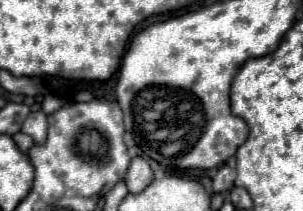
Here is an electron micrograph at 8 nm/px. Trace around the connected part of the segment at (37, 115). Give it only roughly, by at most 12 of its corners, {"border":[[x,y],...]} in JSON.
{"border":[[34,111],[26,117],[22,131],[36,143],[46,141],[46,113]]}

